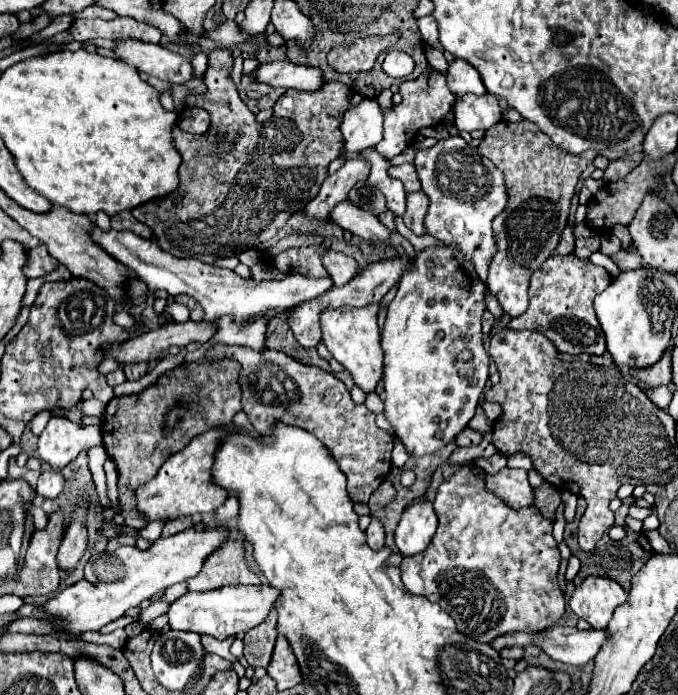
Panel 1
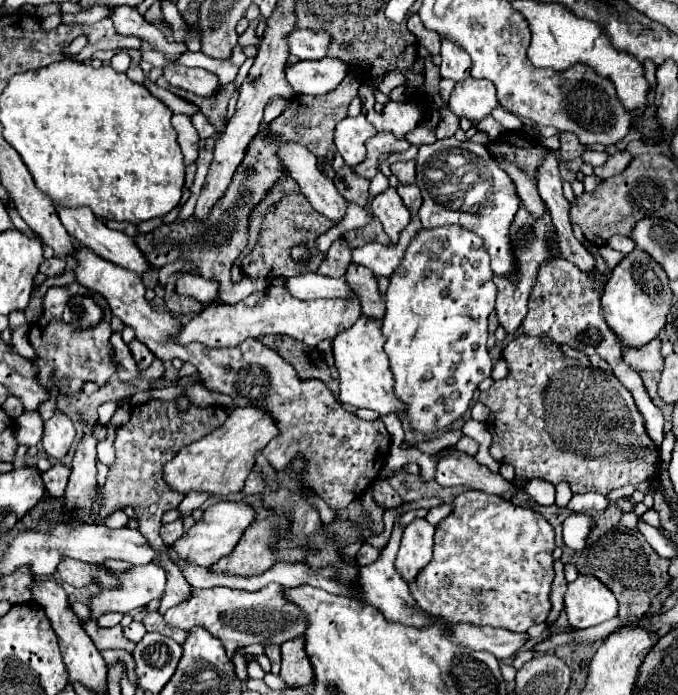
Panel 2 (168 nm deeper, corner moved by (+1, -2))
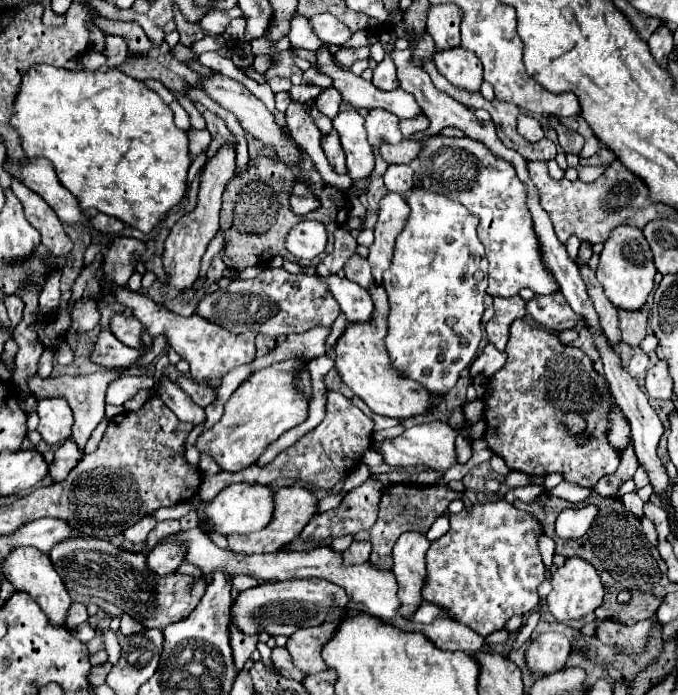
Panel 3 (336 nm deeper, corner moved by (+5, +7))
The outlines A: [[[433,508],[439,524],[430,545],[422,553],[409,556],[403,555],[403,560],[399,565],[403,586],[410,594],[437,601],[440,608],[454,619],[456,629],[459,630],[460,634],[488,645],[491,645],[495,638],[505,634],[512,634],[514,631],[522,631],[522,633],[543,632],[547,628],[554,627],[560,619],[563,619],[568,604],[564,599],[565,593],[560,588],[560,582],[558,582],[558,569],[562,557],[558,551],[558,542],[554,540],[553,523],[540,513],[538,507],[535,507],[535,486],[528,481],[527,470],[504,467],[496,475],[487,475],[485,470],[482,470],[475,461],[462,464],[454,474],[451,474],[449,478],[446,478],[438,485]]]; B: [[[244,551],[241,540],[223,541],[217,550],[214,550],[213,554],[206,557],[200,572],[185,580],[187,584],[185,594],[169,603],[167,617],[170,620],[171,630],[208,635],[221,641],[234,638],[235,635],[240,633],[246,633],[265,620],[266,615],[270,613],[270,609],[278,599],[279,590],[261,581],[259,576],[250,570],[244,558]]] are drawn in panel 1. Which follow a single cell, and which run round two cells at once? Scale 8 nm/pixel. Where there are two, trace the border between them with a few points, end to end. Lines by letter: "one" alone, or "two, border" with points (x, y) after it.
A: two, border (487, 475), (484, 479), (485, 487), (510, 507), (518, 509), (534, 506)
B: two, border (262, 582), (258, 584), (228, 584), (215, 589), (187, 591)

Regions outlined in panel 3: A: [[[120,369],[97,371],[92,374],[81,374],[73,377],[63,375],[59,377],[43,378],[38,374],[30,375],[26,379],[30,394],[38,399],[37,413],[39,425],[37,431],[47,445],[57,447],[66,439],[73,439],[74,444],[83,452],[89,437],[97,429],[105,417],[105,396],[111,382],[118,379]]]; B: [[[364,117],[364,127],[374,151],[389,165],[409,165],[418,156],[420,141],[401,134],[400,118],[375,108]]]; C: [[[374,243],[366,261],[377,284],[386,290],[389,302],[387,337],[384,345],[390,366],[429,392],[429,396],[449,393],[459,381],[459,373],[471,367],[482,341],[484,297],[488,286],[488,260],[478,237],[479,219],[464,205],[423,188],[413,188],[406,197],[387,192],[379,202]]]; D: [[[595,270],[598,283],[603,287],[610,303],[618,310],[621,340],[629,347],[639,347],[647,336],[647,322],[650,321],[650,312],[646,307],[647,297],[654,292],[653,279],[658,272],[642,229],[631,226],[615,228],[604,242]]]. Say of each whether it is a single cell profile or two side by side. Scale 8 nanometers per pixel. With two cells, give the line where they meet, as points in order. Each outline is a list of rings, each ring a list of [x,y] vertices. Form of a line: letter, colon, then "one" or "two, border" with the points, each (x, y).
A: two, border (38, 401), (41, 398), (58, 396), (68, 404), (73, 417), (70, 437)
B: two, border (404, 138), (396, 144), (384, 143), (377, 151)
C: two, border (405, 197), (409, 207), (408, 216), (395, 238), (390, 263), (381, 275), (382, 283)
D: two, border (646, 307), (634, 311), (618, 310)

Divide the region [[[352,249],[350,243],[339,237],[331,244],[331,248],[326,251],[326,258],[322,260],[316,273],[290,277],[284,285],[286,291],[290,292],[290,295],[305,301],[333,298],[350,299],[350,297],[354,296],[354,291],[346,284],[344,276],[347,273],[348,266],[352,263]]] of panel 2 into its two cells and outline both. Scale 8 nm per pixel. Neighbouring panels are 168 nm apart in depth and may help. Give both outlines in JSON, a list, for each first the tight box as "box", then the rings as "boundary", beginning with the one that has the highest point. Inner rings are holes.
[{"box":[316,237,352,278],"boundary":[[[339,237],[326,251],[326,258],[322,260],[316,273],[329,278],[344,278],[352,263],[352,249],[350,243]]]},{"box":[285,273,354,300],"boundary":[[[318,273],[290,277],[285,283],[286,291],[301,300],[350,299],[354,291],[344,278],[329,278]]]}]

